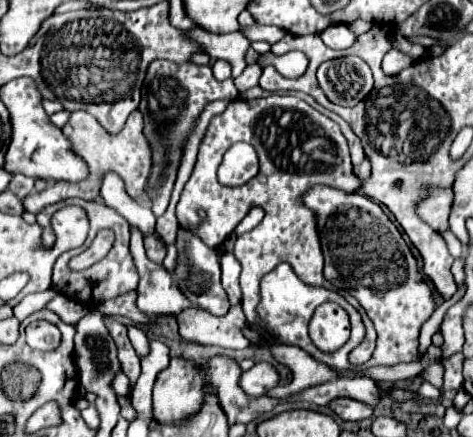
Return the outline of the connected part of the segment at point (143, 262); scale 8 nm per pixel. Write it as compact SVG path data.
M131 227L131 255L135 261L135 267L139 271L139 299L137 307L153 317L163 315L179 315L181 311L193 307L187 297L179 291L179 287L173 283L171 273L163 269L163 265L157 265L147 259L143 249L143 233L137 227Z

